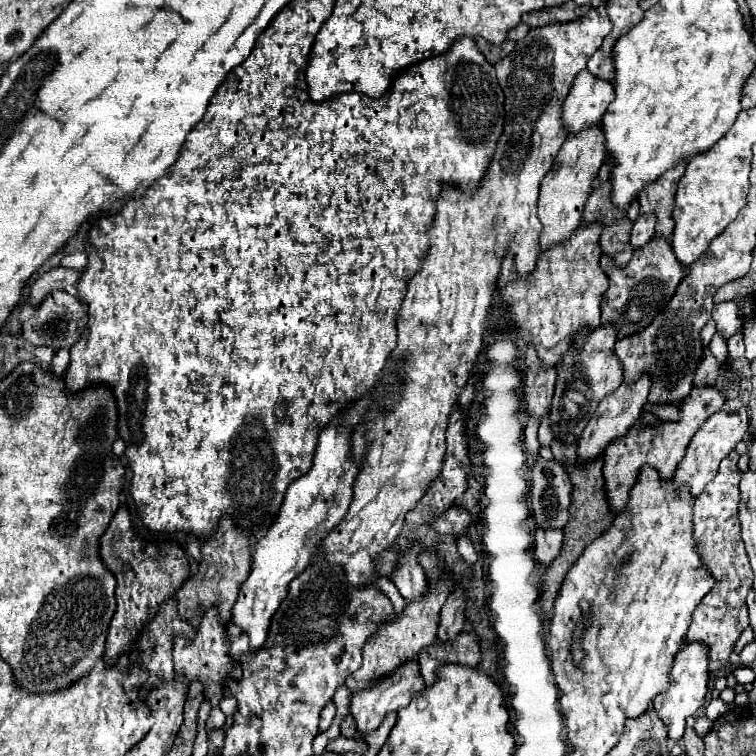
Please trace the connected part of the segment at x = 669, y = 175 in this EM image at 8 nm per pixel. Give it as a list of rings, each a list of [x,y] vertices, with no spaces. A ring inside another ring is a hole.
[[[687,161],[685,163],[677,163],[677,167],[671,167],[669,171],[665,171],[665,175],[661,175],[661,179],[655,179],[653,183],[649,183],[649,187],[645,187],[643,191],[639,191],[639,203],[641,203],[641,213],[655,213],[657,215],[657,227],[655,233],[661,237],[671,237],[673,231],[673,207],[675,207],[675,193],[677,193],[677,183],[681,179],[681,175],[685,173]]]

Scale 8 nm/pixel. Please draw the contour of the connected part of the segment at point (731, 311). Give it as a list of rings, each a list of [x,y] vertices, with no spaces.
[[[723,301],[713,307],[713,319],[717,323],[717,331],[725,337],[731,337],[737,333],[737,329],[743,327],[743,323],[737,319],[737,303],[735,301]]]

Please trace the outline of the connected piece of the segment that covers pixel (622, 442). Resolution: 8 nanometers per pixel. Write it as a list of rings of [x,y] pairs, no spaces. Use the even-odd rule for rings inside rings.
[[[693,387],[693,395],[685,399],[679,407],[679,419],[677,421],[657,421],[653,427],[639,419],[633,423],[633,427],[627,431],[625,437],[619,437],[617,441],[609,443],[605,449],[605,465],[603,465],[603,477],[605,477],[605,487],[607,487],[607,497],[609,505],[613,507],[615,513],[623,511],[627,501],[629,501],[629,491],[635,485],[635,479],[641,471],[643,465],[653,465],[659,469],[661,479],[671,479],[677,463],[683,459],[685,449],[695,435],[695,431],[715,413],[721,409],[725,403],[723,393],[717,387]]]

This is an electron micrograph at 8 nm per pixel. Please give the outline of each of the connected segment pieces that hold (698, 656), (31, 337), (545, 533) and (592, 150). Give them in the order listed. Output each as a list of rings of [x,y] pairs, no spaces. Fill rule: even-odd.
[[[703,643],[683,645],[683,649],[675,655],[675,661],[673,661],[669,689],[663,691],[661,695],[657,695],[657,699],[653,699],[653,707],[659,713],[659,717],[663,719],[667,733],[669,733],[669,739],[679,741],[683,737],[687,717],[695,715],[701,709],[701,705],[705,703],[709,679],[711,679],[709,677],[709,649],[705,649]]]
[[[51,291],[41,305],[35,309],[35,315],[23,323],[23,337],[33,347],[53,347],[63,349],[77,343],[77,339],[83,335],[87,325],[87,307],[81,299],[65,293],[65,291]]]
[[[535,527],[535,557],[549,565],[561,551],[561,529]]]
[[[601,123],[579,131],[577,135],[569,135],[557,153],[557,159],[551,171],[541,181],[539,193],[539,219],[543,223],[541,231],[541,251],[567,239],[581,223],[583,223],[583,207],[593,189],[593,179],[597,177],[599,167],[605,161],[605,135],[601,135]]]

